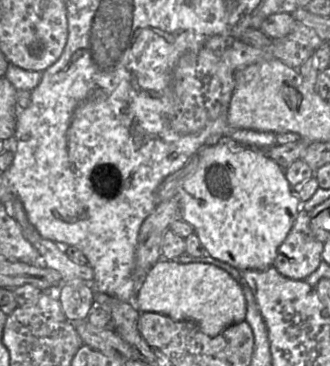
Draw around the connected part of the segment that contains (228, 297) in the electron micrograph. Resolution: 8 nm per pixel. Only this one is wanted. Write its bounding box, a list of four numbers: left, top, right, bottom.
[135,258,247,337]

